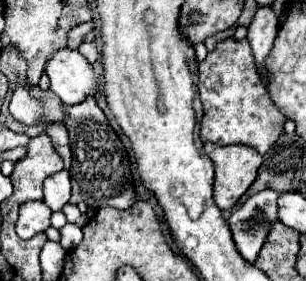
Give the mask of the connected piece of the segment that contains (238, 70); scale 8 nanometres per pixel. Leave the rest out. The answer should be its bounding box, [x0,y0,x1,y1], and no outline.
[198,39,284,155]

